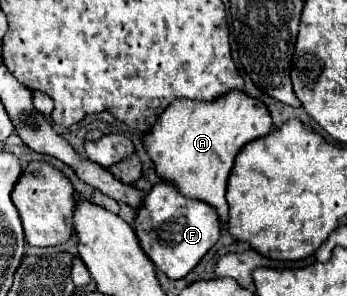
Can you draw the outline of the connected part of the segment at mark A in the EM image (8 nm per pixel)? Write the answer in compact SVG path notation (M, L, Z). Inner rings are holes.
M231 91L211 103L177 99L157 119L151 131L143 135L147 155L155 165L155 173L175 185L183 197L199 199L211 205L221 225L227 223L229 207L225 201L227 177L233 167L235 155L259 137L265 137L273 127L267 107L243 91Z

